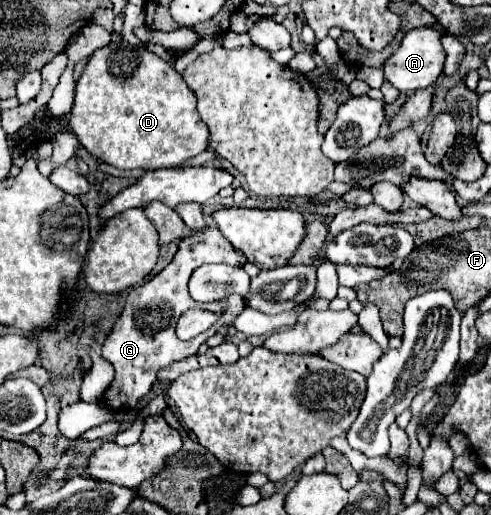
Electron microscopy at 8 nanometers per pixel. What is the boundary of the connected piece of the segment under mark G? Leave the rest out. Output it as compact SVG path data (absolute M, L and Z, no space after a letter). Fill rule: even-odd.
M210 226L210 228L198 230L196 234L182 238L174 260L160 274L156 274L152 280L148 280L140 288L134 288L128 294L126 304L122 308L122 314L120 314L118 322L114 324L112 332L108 334L108 338L102 346L102 358L106 358L116 370L116 378L104 394L104 402L108 406L112 406L114 410L132 408L140 398L144 398L150 392L150 388L158 380L158 372L162 368L166 368L172 362L178 362L186 356L196 354L200 344L204 344L210 336L214 336L218 332L218 328L232 324L236 320L236 316L246 308L244 298L240 298L238 294L210 302L210 304L204 304L204 306L194 302L188 294L186 284L188 284L190 274L202 264L244 266L246 258L244 258L244 254L240 254L240 250L236 250L220 234L220 230L216 226ZM188 308L204 308L204 310L218 312L218 314L222 312L222 308L226 308L226 312L224 312L224 316L218 316L218 320L210 326L208 332L204 332L204 334L200 334L188 342L182 342L176 336L176 324L178 324L178 318L182 316L182 312L186 312Z

